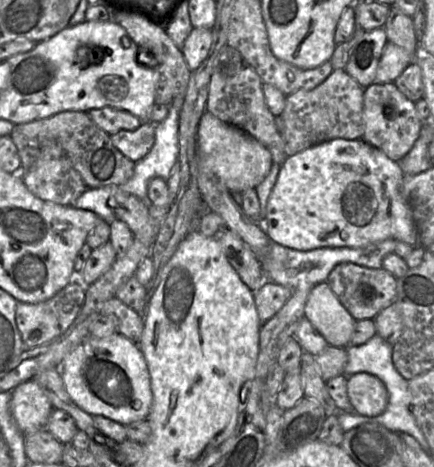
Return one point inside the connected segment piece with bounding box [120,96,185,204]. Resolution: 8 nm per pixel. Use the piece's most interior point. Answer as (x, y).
(160, 162)

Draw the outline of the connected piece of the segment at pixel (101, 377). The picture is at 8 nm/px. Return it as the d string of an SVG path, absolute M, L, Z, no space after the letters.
M119 333L105 338L88 335L63 359L59 372L71 400L84 412L100 415L123 426L145 420L151 410L153 394L146 360L137 343Z

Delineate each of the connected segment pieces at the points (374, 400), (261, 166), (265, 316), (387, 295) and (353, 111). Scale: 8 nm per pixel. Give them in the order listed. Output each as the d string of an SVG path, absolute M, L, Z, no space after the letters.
M360 372L347 377L347 393L353 411L359 415L375 417L388 405L388 391L377 376Z
M207 110L197 129L197 151L209 169L233 194L256 188L269 175L273 160L271 152L258 140L240 128L230 125Z
M265 280L254 293L255 304L261 323L268 322L289 300L293 290L290 287Z
M343 262L335 266L326 282L356 321L374 319L382 309L394 302L396 298L397 278L383 268L373 269Z
M334 69L323 83L312 90L299 90L288 95L281 114L285 125L282 136L288 157L332 139L362 139L363 101L364 88L345 69Z

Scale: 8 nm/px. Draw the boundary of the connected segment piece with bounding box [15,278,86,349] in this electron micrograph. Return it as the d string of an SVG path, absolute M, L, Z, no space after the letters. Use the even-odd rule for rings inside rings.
M73 279L62 290L55 294L52 298L35 303L18 302L15 309L15 321L24 348L34 348L60 337L65 333L77 318L84 300L85 288L81 281Z

